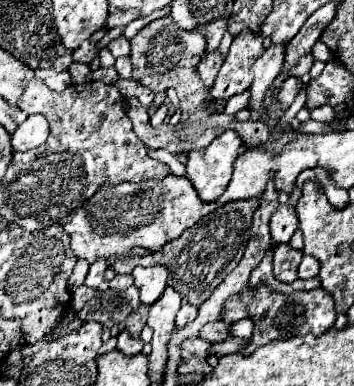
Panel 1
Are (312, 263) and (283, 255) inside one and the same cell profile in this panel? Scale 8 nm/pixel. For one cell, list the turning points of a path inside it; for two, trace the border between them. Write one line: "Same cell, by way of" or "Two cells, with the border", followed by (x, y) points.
Two cells, with the border (298, 279), (298, 268), (300, 262), (302, 261), (303, 255)

